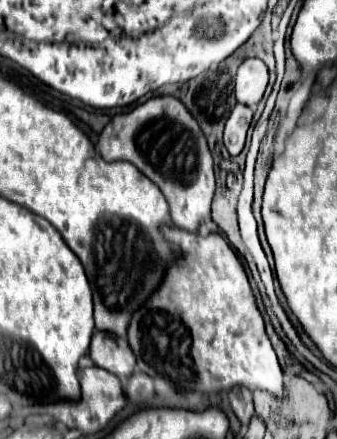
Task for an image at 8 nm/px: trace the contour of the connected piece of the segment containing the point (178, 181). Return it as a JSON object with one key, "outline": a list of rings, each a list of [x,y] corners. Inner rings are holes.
{"outline":[[[162,95],[134,107],[130,113],[114,115],[100,137],[100,155],[106,161],[130,161],[164,195],[174,225],[198,231],[200,219],[210,217],[214,195],[214,161],[198,121],[180,99]]]}

